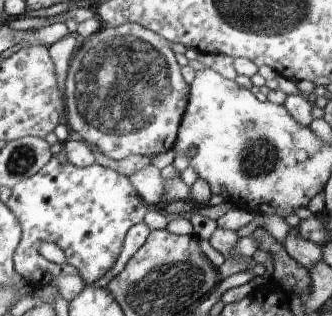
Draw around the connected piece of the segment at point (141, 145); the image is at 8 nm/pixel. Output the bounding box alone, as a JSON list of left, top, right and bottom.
[63,23,190,160]

